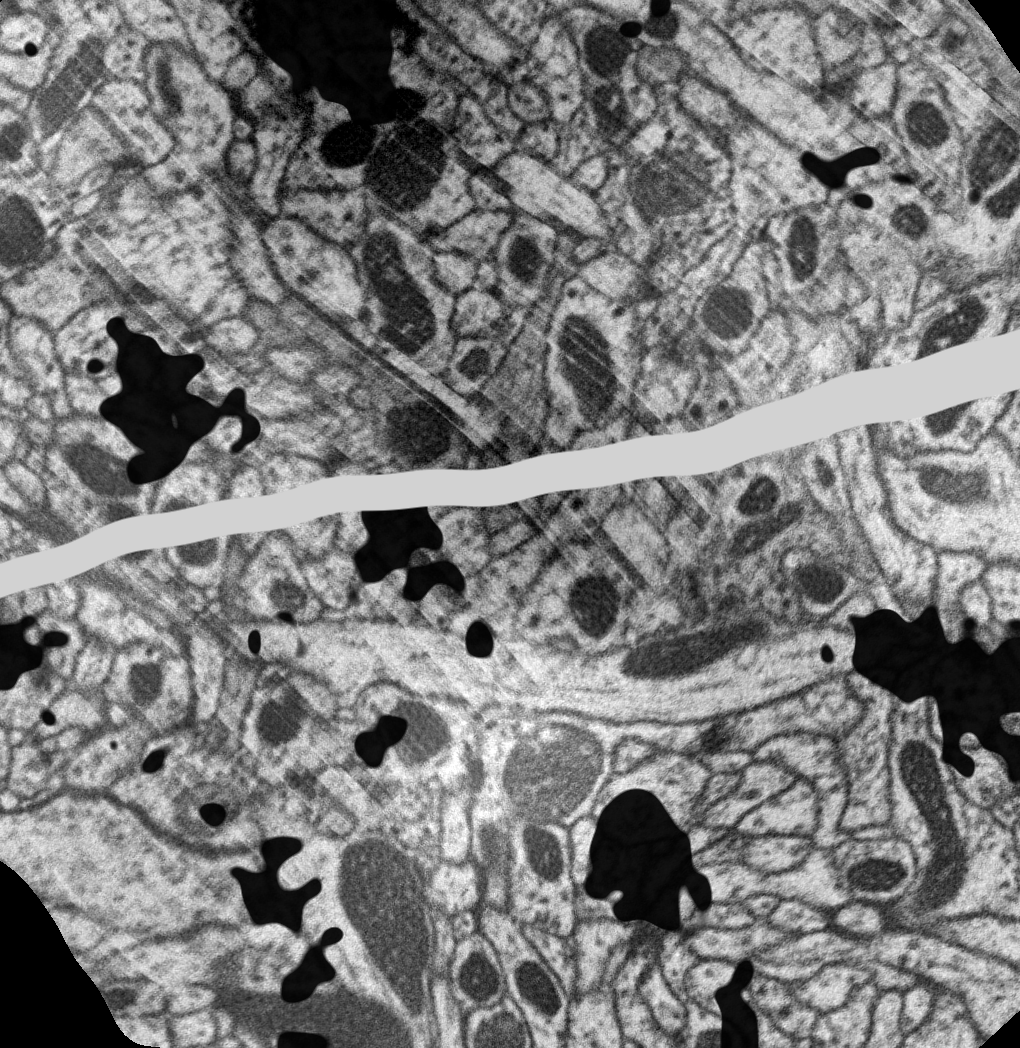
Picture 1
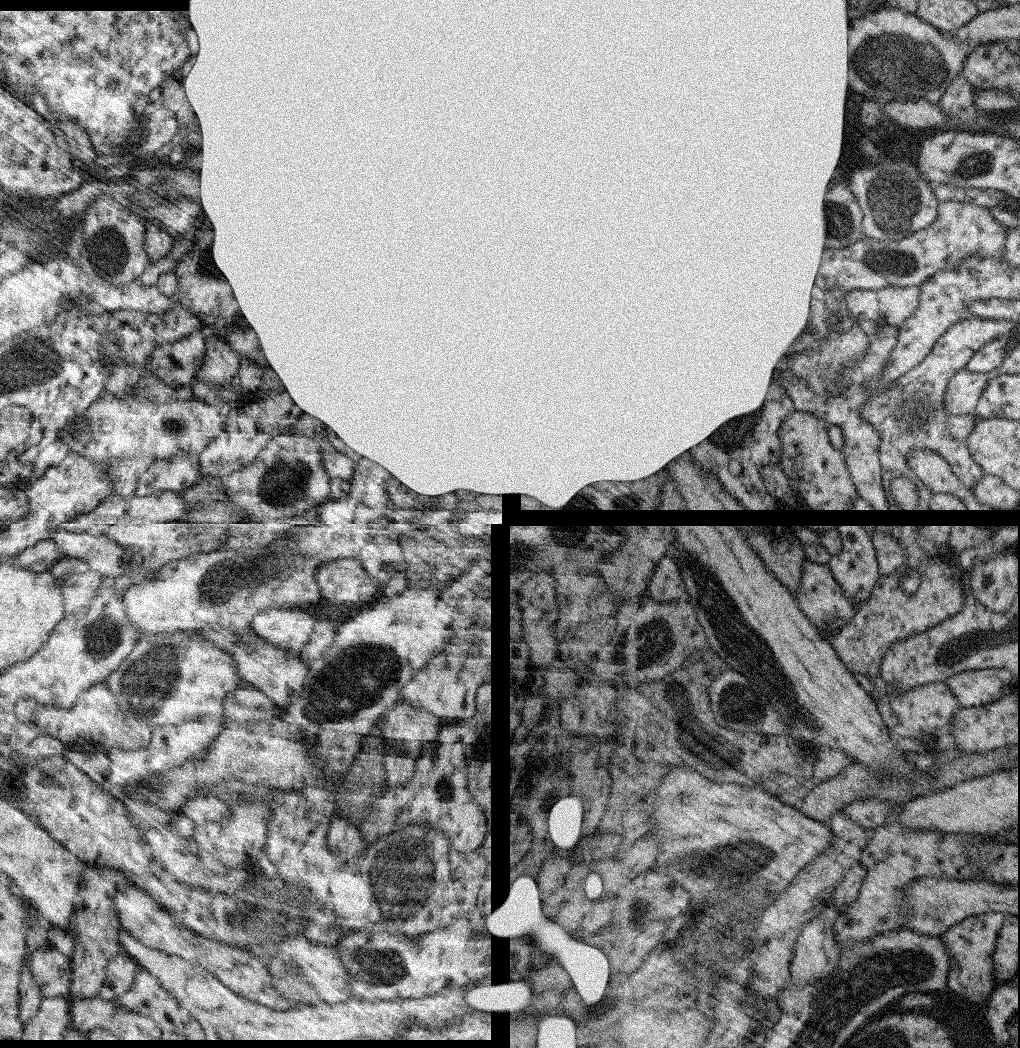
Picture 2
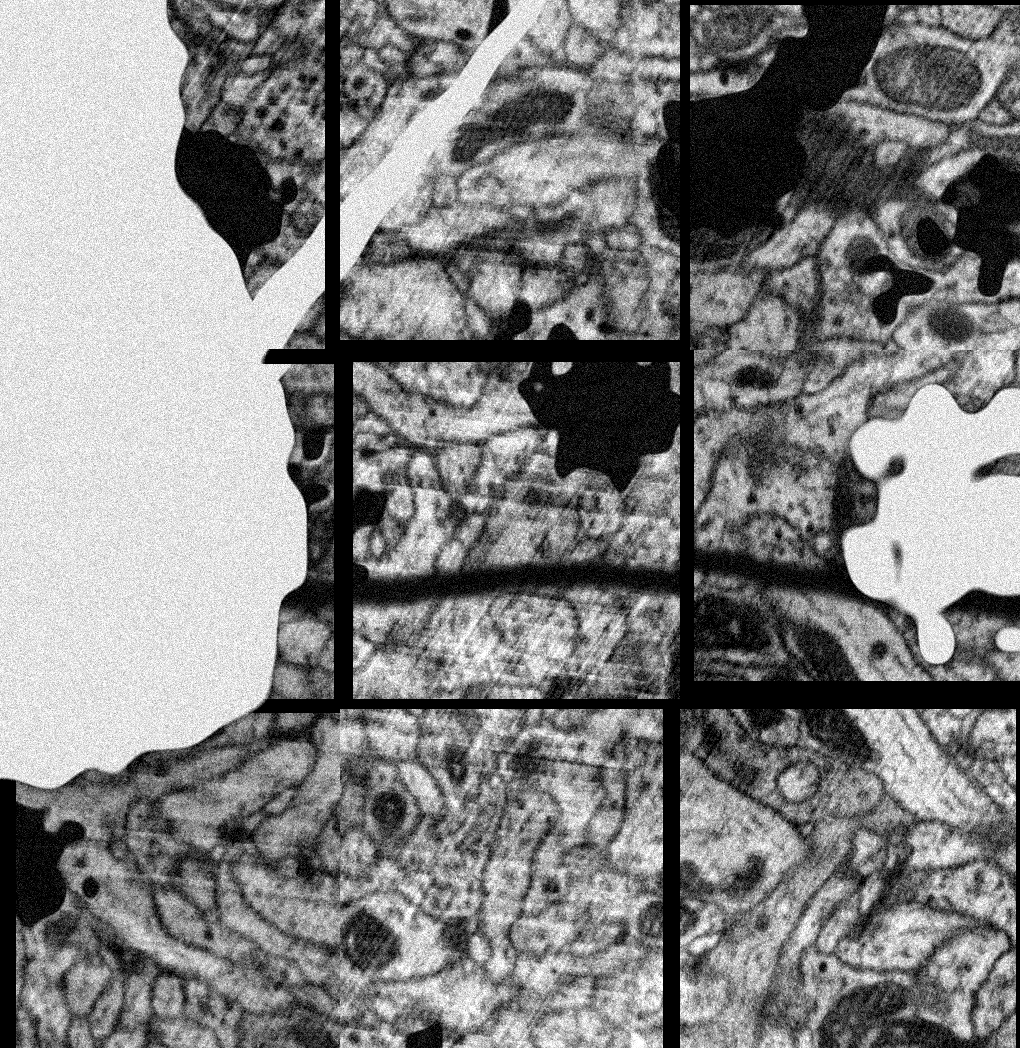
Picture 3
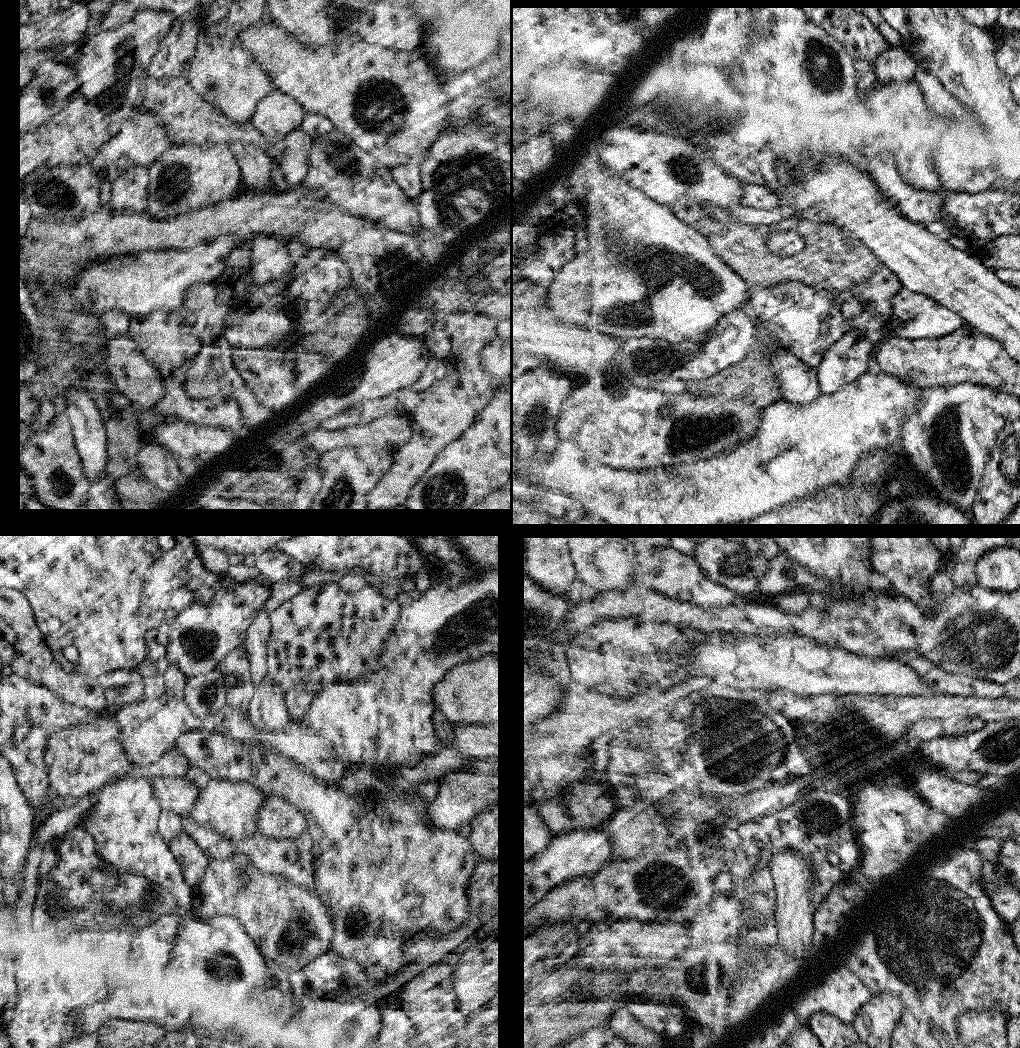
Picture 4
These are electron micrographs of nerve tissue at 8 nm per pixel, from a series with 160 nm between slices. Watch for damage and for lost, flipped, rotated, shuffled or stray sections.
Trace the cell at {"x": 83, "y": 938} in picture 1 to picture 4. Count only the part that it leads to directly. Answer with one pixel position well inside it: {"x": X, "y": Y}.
{"x": 546, "y": 564}

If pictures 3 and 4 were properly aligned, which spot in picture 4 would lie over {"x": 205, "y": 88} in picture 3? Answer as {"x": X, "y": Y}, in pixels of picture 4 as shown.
{"x": 230, "y": 613}

